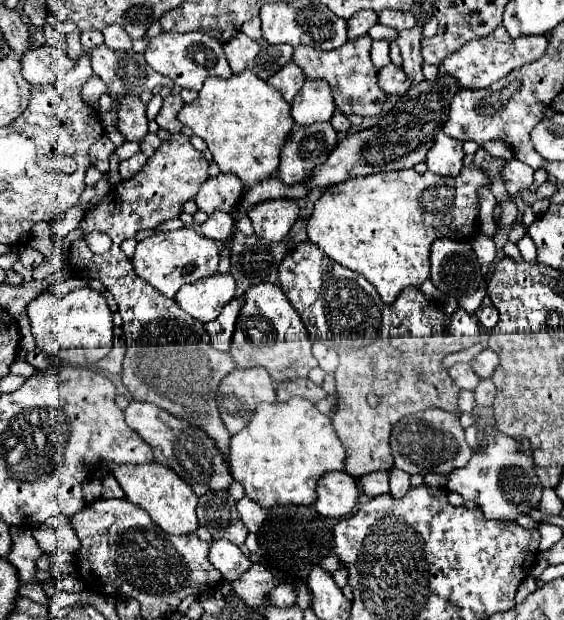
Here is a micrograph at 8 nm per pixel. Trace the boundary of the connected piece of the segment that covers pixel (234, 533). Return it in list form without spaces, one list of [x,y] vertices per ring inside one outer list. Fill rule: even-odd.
[[[210,491],[198,499],[198,521],[206,527],[212,539],[228,539],[234,545],[244,545],[248,529],[242,523],[236,501],[224,491]]]

